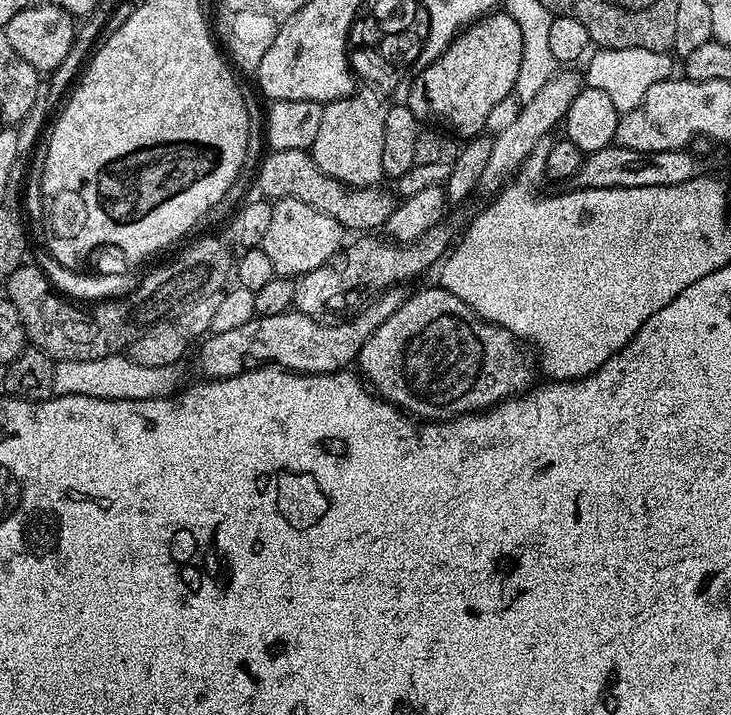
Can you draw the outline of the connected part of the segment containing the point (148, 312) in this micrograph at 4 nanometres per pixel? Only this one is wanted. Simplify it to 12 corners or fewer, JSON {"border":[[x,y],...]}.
{"border":[[204,234],[121,300],[79,308],[31,262],[6,299],[53,361],[115,356],[197,294],[233,255]]}

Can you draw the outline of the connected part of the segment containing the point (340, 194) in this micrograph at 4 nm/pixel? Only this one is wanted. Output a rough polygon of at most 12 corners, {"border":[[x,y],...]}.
{"border":[[275,150],[254,184],[314,206],[345,230],[383,229],[398,203],[349,187],[305,150]]}

